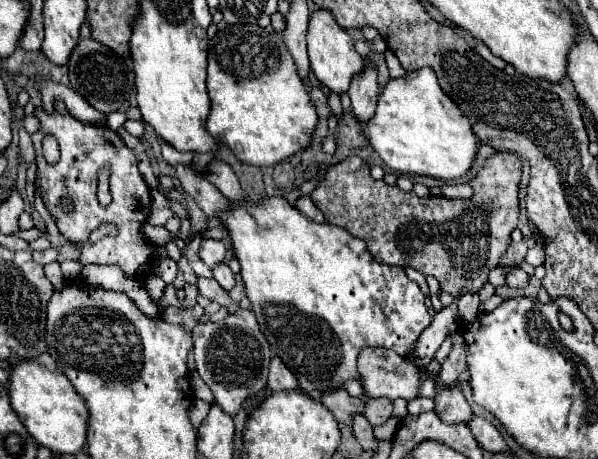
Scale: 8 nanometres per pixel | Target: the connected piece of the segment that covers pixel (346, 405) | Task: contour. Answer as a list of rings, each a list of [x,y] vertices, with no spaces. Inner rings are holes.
[[[343,388],[331,390],[331,392],[323,392],[321,402],[335,416],[335,420],[341,422],[341,424],[349,424],[351,422],[349,416],[353,412],[355,414],[363,412],[363,400],[361,398],[351,398],[347,394],[347,390],[343,390]]]

